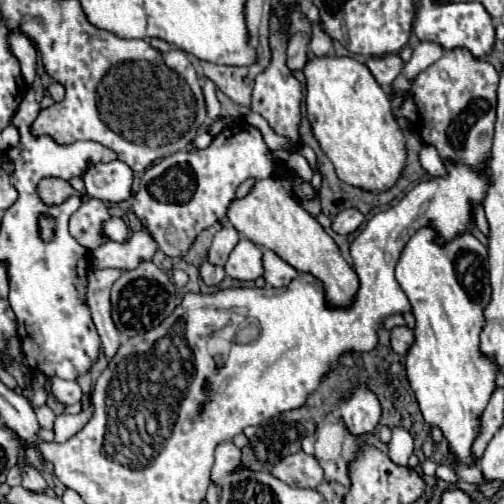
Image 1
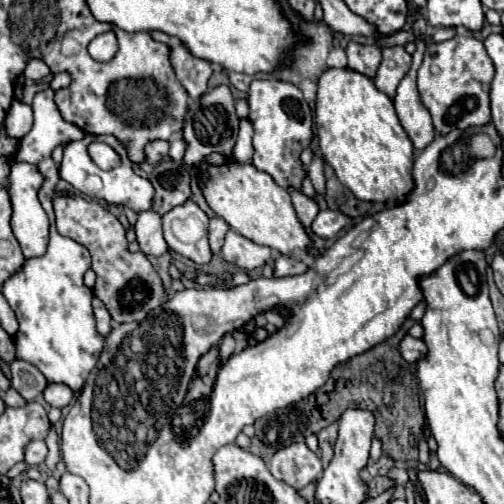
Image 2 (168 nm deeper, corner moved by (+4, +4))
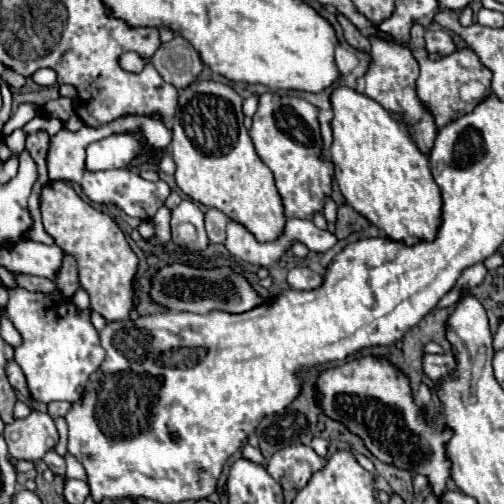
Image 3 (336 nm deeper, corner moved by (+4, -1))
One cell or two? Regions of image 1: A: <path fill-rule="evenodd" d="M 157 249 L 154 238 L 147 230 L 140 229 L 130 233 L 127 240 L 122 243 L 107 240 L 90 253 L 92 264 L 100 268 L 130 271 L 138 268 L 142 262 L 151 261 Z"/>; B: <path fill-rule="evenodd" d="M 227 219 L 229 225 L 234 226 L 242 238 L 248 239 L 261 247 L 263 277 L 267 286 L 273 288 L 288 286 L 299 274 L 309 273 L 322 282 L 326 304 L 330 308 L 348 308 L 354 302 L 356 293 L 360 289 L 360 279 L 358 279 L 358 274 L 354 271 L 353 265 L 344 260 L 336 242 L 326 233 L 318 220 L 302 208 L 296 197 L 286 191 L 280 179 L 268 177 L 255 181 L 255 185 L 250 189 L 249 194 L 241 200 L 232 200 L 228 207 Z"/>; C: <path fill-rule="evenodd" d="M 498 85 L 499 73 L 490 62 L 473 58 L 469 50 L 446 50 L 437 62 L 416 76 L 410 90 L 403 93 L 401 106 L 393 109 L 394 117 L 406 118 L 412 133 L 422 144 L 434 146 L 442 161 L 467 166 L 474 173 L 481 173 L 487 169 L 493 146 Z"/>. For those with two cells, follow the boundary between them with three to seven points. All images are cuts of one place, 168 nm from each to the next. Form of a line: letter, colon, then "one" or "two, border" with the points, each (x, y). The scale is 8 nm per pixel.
A: one
B: two, border (261, 247), (264, 246), (267, 249), (271, 249), (299, 273)
C: one

